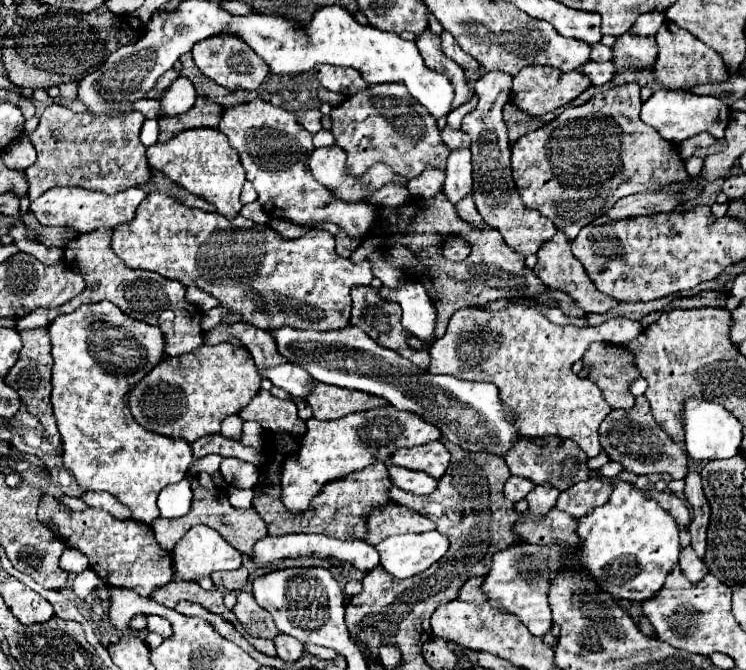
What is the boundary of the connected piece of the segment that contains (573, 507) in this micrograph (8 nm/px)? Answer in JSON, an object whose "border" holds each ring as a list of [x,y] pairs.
{"border":[[[588,478],[562,492],[556,502],[556,508],[568,512],[574,518],[582,518],[584,514],[590,514],[594,508],[604,506],[610,498],[610,492],[612,486],[606,480]]]}

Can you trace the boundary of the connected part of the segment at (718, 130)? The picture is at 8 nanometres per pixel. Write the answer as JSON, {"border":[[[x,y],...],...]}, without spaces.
{"border":[[[660,88],[650,96],[650,100],[646,100],[642,104],[640,118],[646,124],[650,124],[664,140],[680,144],[687,138],[702,132],[711,134],[717,140],[725,138],[728,114],[730,114],[730,108],[712,96],[696,96],[696,94],[690,94],[688,90],[664,90],[664,88]]]}

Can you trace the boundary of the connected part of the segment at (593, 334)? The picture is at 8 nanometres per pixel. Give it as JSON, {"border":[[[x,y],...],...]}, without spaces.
{"border":[[[510,300],[508,308],[500,312],[488,310],[458,310],[446,328],[446,334],[438,338],[430,346],[430,366],[428,372],[452,374],[468,380],[484,380],[498,386],[503,404],[510,406],[516,414],[515,426],[526,436],[560,436],[574,440],[588,458],[600,454],[598,428],[600,422],[610,414],[608,402],[602,398],[602,392],[596,388],[592,380],[580,378],[572,372],[572,364],[580,360],[586,348],[592,342],[612,342],[612,344],[628,344],[642,332],[638,320],[630,318],[612,318],[596,328],[576,328],[576,326],[558,326],[552,324],[538,308],[534,308],[528,300]]]}

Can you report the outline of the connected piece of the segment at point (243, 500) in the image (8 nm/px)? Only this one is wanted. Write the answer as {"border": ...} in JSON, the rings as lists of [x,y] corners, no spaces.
{"border":[[[234,486],[228,488],[228,500],[234,508],[252,508],[252,496],[254,496],[252,490],[240,490]]]}

